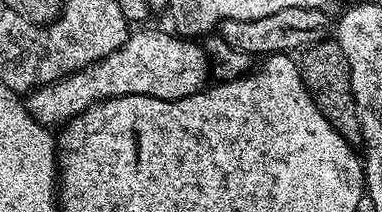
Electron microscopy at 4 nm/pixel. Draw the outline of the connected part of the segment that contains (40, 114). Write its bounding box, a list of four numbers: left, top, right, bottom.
[28,29,210,127]

